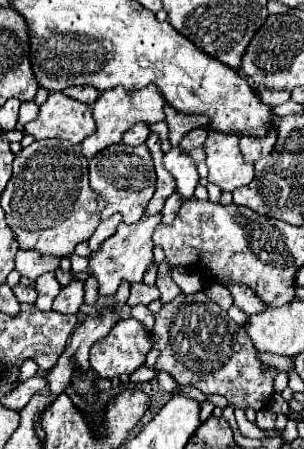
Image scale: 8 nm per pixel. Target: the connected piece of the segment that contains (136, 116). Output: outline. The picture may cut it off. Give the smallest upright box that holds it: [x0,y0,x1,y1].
[82,86,164,158]

